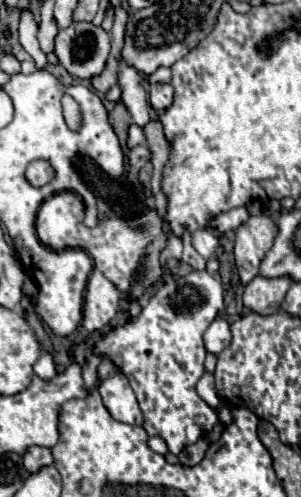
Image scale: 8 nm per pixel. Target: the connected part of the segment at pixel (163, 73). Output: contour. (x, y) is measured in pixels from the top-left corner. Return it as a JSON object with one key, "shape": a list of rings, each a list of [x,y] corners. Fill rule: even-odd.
{"shape":[[[161,66],[161,68],[157,68],[153,74],[143,74],[143,72],[139,72],[139,76],[141,76],[145,82],[149,82],[149,84],[169,83],[172,78],[172,72],[169,68]]]}

